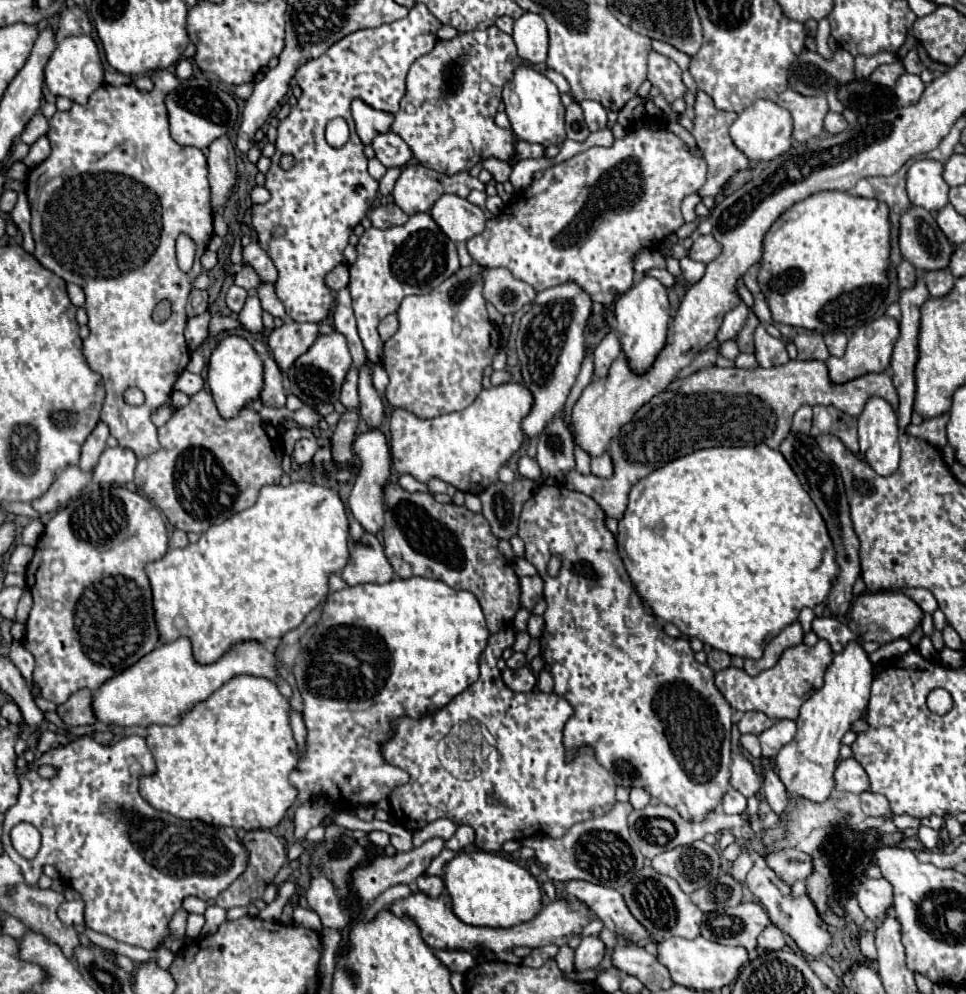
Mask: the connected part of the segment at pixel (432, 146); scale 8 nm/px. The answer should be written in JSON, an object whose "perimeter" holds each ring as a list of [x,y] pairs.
{"perimeter":[[[495,25],[461,33],[453,39],[437,39],[431,53],[419,57],[407,75],[407,93],[401,99],[401,109],[395,113],[391,131],[397,133],[413,151],[413,157],[439,173],[455,175],[459,171],[469,171],[475,163],[495,157],[505,163],[513,163],[517,155],[517,139],[511,129],[501,129],[495,125],[495,113],[501,101],[501,91],[507,81],[513,79],[515,69],[521,65],[513,37],[499,31]]]}

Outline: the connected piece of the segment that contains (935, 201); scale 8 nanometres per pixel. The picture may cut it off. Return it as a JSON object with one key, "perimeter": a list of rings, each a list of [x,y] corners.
{"perimeter":[[[919,159],[907,171],[907,195],[913,205],[927,211],[939,211],[949,199],[949,185],[941,177],[943,163],[935,159]]]}

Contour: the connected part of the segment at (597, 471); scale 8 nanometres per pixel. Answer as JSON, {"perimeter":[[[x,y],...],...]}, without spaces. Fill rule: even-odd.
{"perimeter":[[[603,453],[601,457],[591,457],[591,473],[599,477],[611,477],[613,465],[611,465],[609,453]]]}

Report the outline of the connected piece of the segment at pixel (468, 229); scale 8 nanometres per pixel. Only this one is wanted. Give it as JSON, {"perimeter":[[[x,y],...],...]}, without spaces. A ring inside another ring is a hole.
{"perimeter":[[[441,195],[429,213],[453,243],[467,241],[485,229],[485,213],[457,195]]]}

